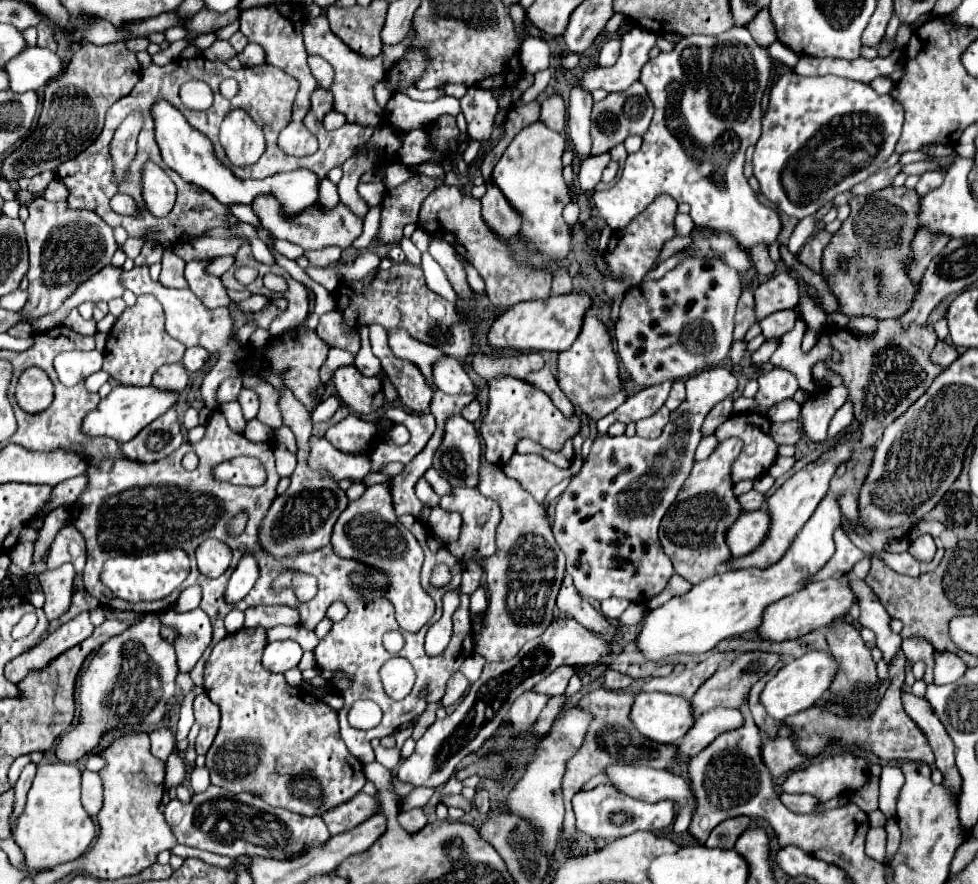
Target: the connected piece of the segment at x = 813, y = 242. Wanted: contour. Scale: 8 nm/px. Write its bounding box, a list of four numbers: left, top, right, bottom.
[798,229,832,275]

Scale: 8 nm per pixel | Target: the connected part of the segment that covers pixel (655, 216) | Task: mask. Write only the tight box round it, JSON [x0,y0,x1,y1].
[604,195,678,321]

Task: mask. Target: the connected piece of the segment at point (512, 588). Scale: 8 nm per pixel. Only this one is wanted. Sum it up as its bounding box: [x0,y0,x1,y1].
[474,455,564,661]

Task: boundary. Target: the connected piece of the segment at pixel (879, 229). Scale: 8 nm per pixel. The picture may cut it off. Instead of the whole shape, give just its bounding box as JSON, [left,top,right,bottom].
[828,187,918,325]

